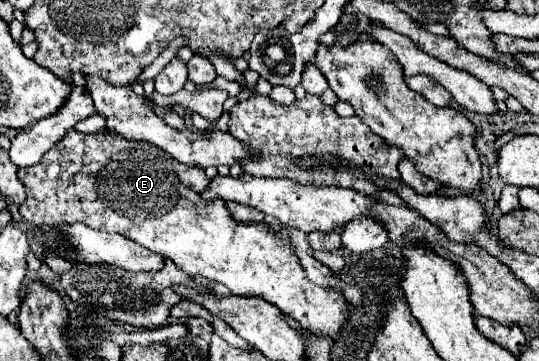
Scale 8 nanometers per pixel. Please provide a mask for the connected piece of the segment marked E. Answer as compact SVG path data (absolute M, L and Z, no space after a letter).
M74 128L64 134L64 138L42 158L40 164L19 168L18 176L26 188L26 200L20 204L18 212L26 224L60 226L82 222L94 230L122 234L156 254L170 258L188 276L204 276L208 280L220 282L238 296L260 296L274 304L286 316L294 318L302 330L316 336L340 342L342 328L348 322L350 306L344 294L336 288L322 288L306 278L306 272L296 256L294 248L276 238L270 226L264 222L242 224L232 218L224 200L214 200L208 204L202 192L208 188L208 178L200 168L188 168L180 164L160 148L150 142L126 140L118 132L96 132L82 134Z

